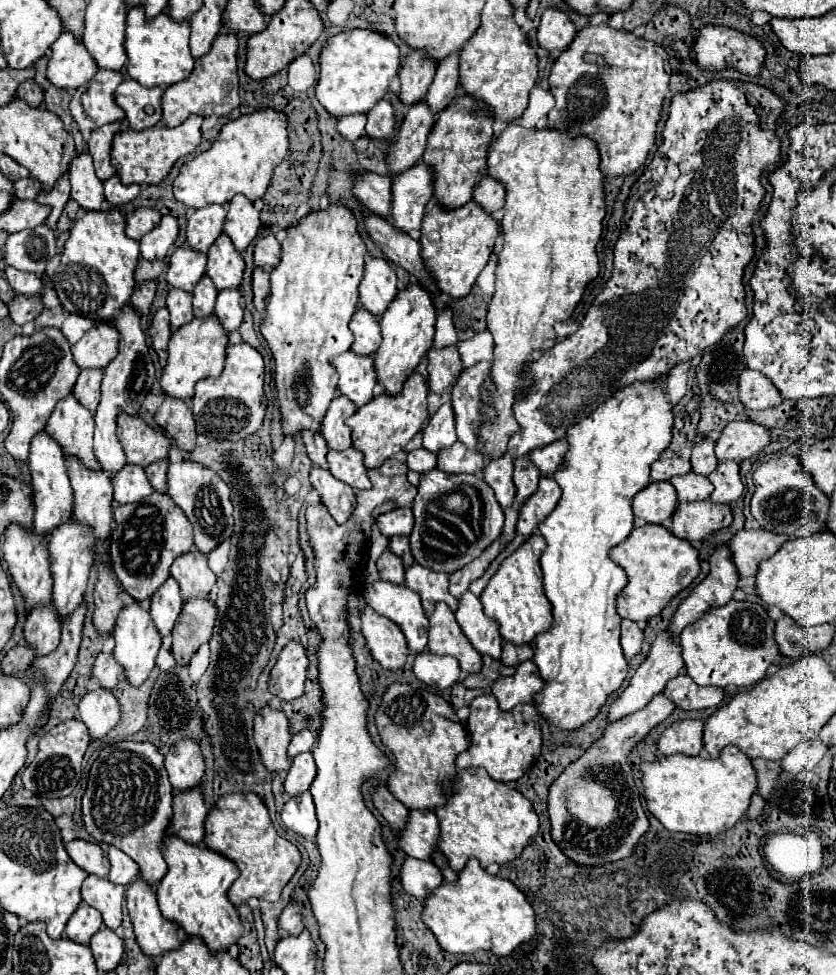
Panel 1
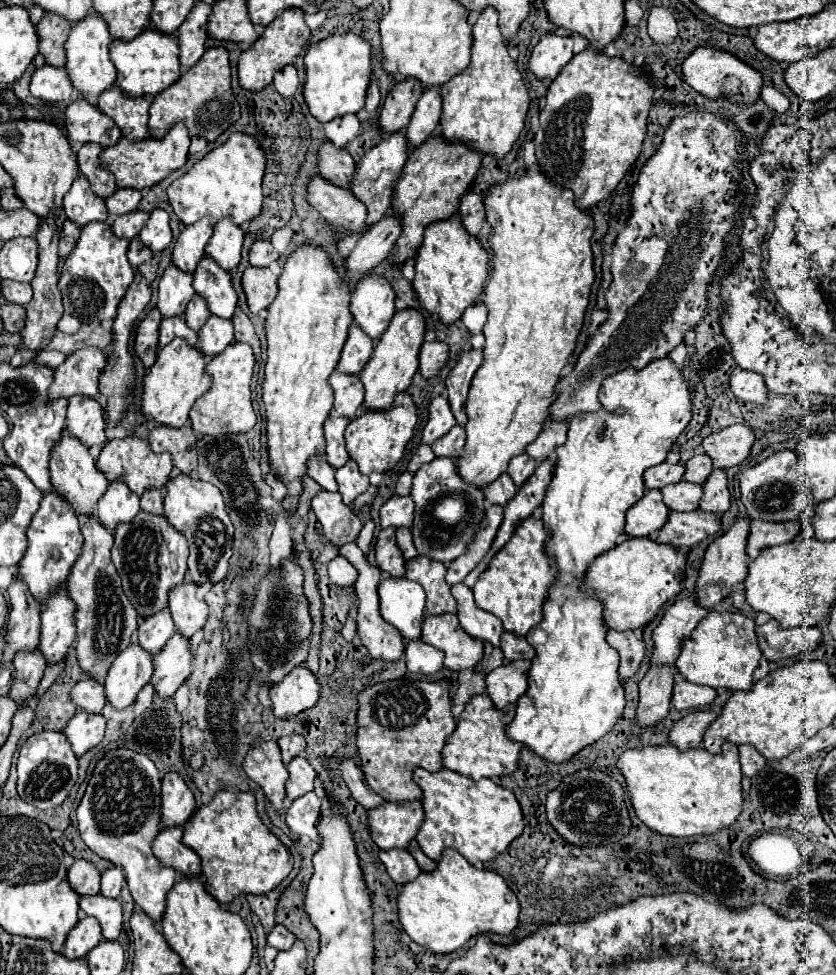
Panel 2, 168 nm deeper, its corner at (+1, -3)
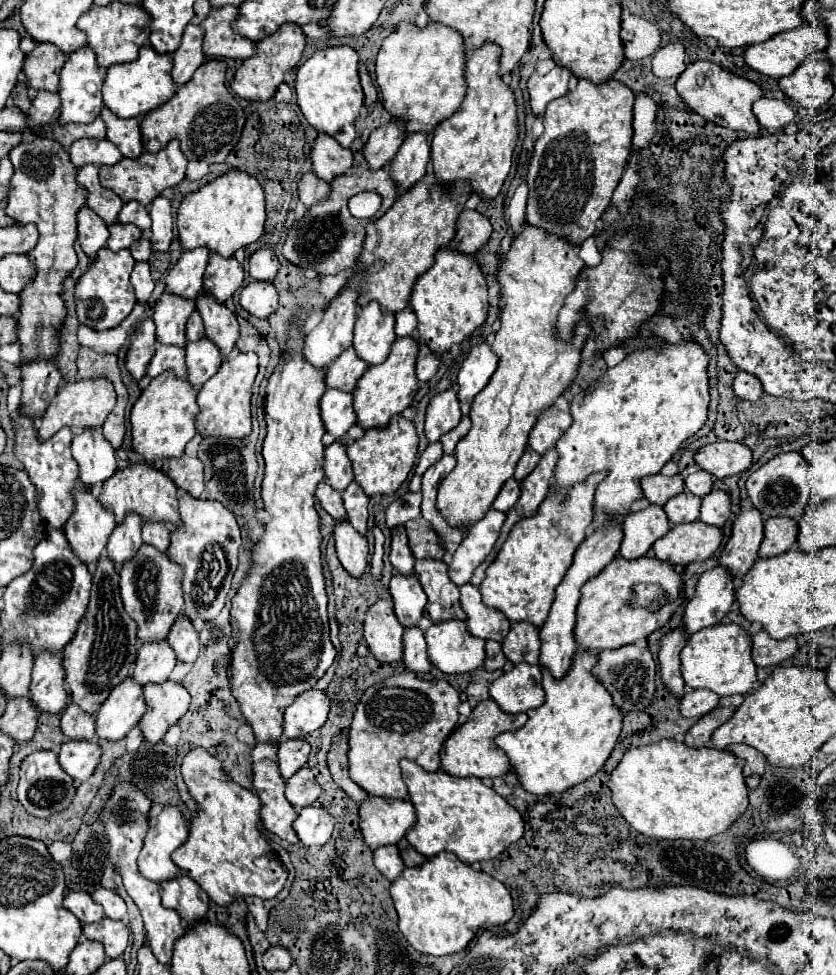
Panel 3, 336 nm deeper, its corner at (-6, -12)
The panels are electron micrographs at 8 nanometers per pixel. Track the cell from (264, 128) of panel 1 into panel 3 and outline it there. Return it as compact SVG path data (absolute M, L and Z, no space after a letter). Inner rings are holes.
M231 170L211 184L203 186L199 192L189 194L177 214L177 232L179 242L185 250L207 248L209 252L217 252L223 258L231 258L239 248L247 248L253 244L265 226L265 194L261 184L251 178L247 172Z

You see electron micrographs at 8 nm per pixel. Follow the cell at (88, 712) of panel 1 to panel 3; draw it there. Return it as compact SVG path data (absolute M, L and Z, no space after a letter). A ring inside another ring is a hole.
M91 740L91 742L65 742L61 744L59 752L59 764L61 768L75 780L75 784L85 782L101 756L101 748Z

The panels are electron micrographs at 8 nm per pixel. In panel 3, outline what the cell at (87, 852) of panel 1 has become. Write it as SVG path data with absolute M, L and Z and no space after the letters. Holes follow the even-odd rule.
M69 892L63 900L63 908L75 914L81 924L93 924L103 918L103 908L91 902L91 896L83 892Z

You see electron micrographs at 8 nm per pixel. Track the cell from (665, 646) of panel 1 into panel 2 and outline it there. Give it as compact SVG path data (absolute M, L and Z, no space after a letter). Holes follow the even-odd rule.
M694 597L680 599L676 603L672 603L666 609L660 625L652 633L654 651L650 657L650 665L652 667L674 667L674 663L680 655L682 641L688 637L688 633L694 631L696 623L706 613L708 611L704 611L694 601Z

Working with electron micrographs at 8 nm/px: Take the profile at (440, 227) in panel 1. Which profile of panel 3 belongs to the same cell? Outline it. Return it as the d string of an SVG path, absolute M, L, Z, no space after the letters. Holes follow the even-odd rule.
M439 250L435 264L417 278L409 304L417 316L419 338L439 356L451 350L451 346L461 344L487 320L489 302L485 276L473 256L463 256L455 250Z

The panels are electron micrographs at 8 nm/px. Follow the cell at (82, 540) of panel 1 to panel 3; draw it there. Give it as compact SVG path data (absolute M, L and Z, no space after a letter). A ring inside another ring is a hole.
M43 654L43 658L35 658L35 666L31 672L29 698L39 712L51 716L61 714L67 706L61 662L61 654Z

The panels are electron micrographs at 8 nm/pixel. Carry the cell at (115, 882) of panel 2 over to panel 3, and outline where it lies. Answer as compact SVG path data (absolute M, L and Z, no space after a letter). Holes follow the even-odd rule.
M95 890L91 898L103 906L105 916L111 920L123 920L123 916L127 914L125 902L113 890Z

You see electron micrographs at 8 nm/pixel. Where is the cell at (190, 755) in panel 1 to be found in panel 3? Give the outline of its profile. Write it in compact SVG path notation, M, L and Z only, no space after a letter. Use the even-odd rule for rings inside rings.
M167 806L167 810L161 810L155 822L149 824L143 848L137 856L139 874L157 884L177 878L181 870L171 862L171 854L187 840L187 834L187 822L175 808Z

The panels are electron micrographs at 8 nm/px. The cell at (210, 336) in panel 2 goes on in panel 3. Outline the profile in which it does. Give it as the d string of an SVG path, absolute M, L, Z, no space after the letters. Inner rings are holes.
M201 338L199 342L187 342L185 350L185 366L187 366L187 382L199 390L221 366L219 350L207 342L207 338Z

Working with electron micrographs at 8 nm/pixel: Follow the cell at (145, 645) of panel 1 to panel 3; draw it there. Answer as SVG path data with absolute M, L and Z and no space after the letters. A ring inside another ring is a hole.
M125 678L119 688L111 690L107 702L95 714L95 734L103 740L117 742L137 726L143 716L143 686L135 686L135 680Z

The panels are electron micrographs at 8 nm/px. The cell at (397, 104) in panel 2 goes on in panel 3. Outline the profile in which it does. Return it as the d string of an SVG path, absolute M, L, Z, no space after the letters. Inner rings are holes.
M389 120L385 126L373 130L363 148L367 166L371 170L379 170L379 168L387 166L393 160L393 154L403 144L405 136L407 136L405 126L403 126L403 122L397 122L397 120Z

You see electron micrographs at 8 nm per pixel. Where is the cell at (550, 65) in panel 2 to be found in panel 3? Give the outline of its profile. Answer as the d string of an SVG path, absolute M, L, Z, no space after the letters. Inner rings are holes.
M555 66L545 76L533 74L529 78L527 90L529 90L529 104L531 104L533 116L543 116L543 112L551 100L563 98L567 94L569 78L571 78L571 72L561 66Z

